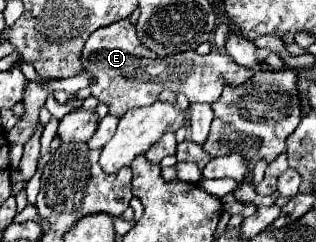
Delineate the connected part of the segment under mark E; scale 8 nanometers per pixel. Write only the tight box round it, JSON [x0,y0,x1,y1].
[83,20,253,116]

